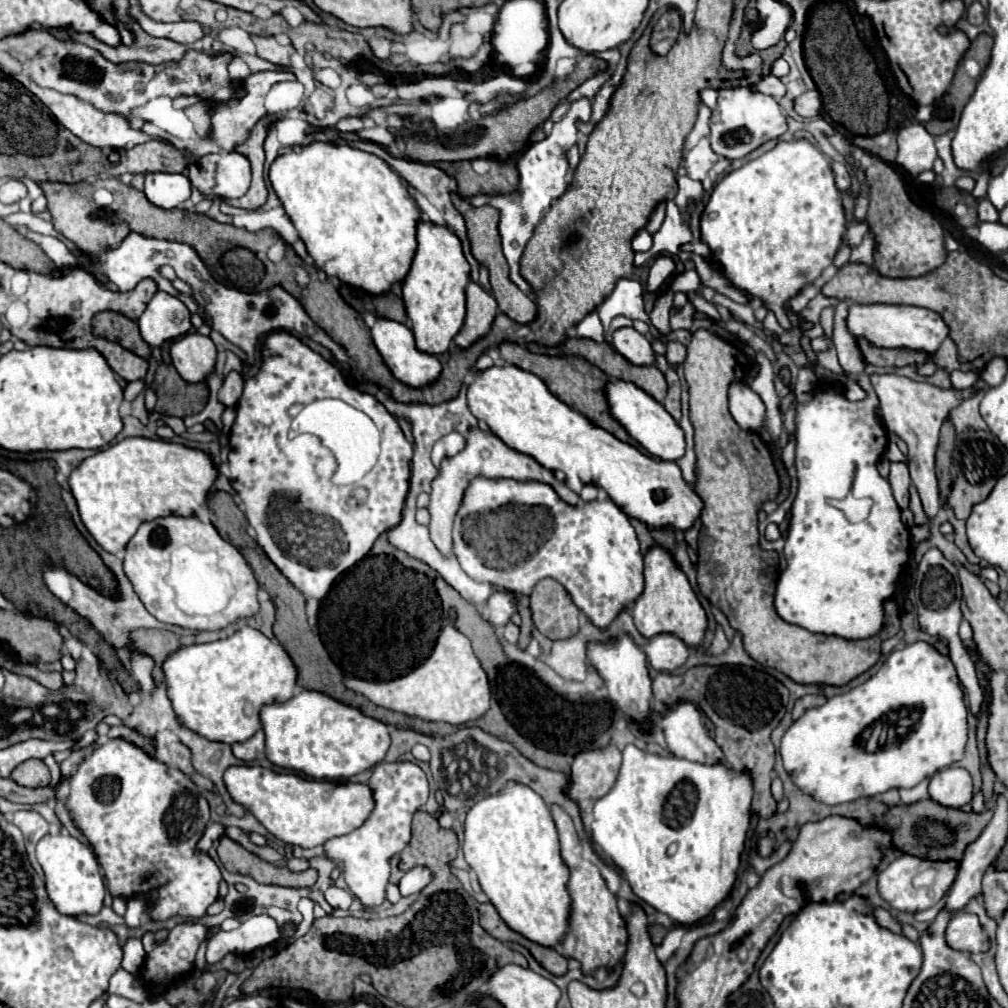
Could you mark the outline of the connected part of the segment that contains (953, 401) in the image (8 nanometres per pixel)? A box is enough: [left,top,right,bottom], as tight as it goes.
[869,373,985,517]

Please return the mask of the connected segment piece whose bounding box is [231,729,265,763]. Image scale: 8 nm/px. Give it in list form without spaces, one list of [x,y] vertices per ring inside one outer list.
[[[259,729],[253,737],[249,737],[247,741],[241,741],[241,743],[235,743],[231,745],[233,747],[233,755],[245,763],[251,763],[255,759],[259,759],[263,753],[265,753],[265,735],[263,731]]]

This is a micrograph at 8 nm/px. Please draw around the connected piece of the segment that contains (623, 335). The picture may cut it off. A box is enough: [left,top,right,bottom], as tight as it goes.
[613,327,653,365]

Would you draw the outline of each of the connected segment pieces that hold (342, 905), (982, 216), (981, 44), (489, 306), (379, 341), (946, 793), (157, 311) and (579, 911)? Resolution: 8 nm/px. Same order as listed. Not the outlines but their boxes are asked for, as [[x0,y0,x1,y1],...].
[[325,885,353,909],[979,199,999,221],[967,33,993,67],[453,281,497,347],[371,317,441,387],[929,767,973,807],[137,291,191,347],[549,805,627,973]]

